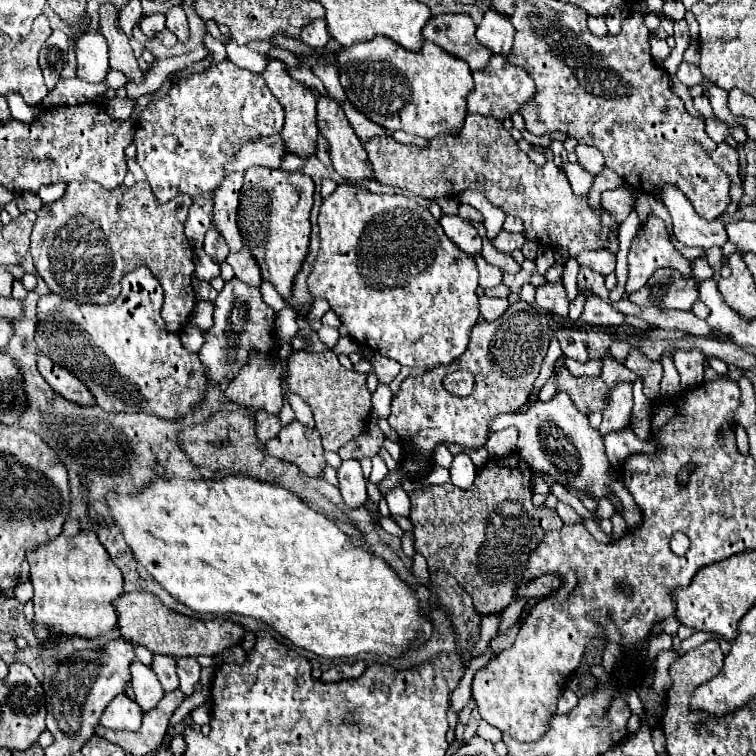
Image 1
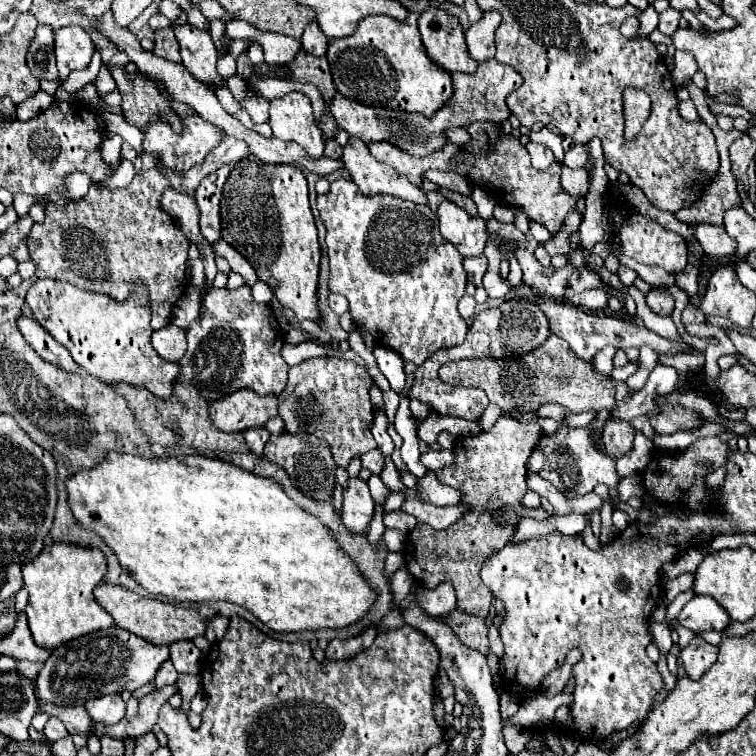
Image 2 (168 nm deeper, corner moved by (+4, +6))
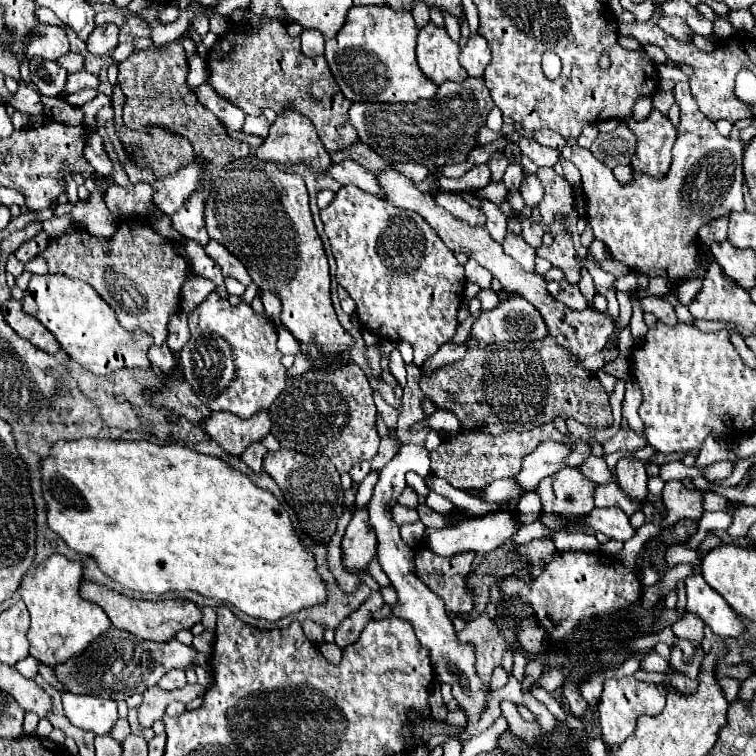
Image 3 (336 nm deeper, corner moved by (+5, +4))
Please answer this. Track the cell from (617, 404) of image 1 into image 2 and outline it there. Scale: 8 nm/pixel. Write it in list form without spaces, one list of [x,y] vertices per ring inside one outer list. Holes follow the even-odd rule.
[[[610,419],[604,423],[602,439],[608,455],[612,455],[612,459],[618,459],[622,453],[626,453],[632,447],[634,427],[622,419]]]

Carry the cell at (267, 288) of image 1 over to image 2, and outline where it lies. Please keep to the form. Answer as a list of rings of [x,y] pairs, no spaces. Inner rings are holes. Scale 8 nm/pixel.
[[[258,281],[258,283],[252,287],[252,295],[254,295],[256,301],[262,301],[262,303],[270,303],[272,297],[274,297],[272,289],[268,289],[268,285],[264,285],[262,281]]]

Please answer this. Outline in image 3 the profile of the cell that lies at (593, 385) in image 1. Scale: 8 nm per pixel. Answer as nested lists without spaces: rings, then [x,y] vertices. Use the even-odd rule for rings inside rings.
[[[551,335],[529,343],[481,343],[469,337],[465,345],[467,353],[463,359],[447,363],[433,373],[423,373],[419,379],[421,391],[437,409],[457,415],[461,431],[483,431],[491,435],[527,431],[557,417],[571,417],[591,429],[607,429],[613,425],[609,395],[597,375],[583,371]]]

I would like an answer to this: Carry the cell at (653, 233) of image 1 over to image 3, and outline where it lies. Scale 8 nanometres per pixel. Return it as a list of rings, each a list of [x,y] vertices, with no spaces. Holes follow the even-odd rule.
[[[687,81],[677,83],[677,85],[673,87],[673,95],[675,95],[677,105],[681,107],[681,121],[679,121],[679,127],[677,127],[677,141],[675,141],[675,147],[673,147],[673,161],[671,161],[671,167],[669,167],[669,171],[667,171],[661,179],[655,179],[655,177],[651,177],[651,175],[643,175],[643,171],[633,169],[633,171],[631,171],[631,181],[625,183],[625,185],[621,185],[621,183],[613,177],[613,171],[611,171],[609,167],[605,167],[599,159],[595,159],[593,153],[591,153],[589,149],[583,149],[583,147],[579,147],[579,145],[565,145],[561,153],[563,153],[565,159],[573,161],[573,163],[577,165],[577,169],[581,171],[583,191],[585,191],[585,199],[587,199],[587,219],[589,219],[589,223],[591,223],[591,227],[593,227],[595,239],[599,239],[599,241],[603,241],[603,243],[607,245],[607,249],[609,249],[609,253],[611,253],[613,259],[623,261],[631,271],[641,273],[641,275],[647,275],[647,277],[663,277],[663,279],[669,279],[669,281],[703,279],[705,273],[707,273],[707,269],[709,269],[709,263],[707,263],[705,259],[701,259],[701,255],[699,255],[699,249],[697,249],[697,231],[701,229],[701,225],[705,225],[705,223],[709,223],[709,221],[715,221],[715,219],[721,219],[721,217],[725,217],[725,215],[729,215],[729,213],[733,213],[733,211],[745,211],[745,207],[743,207],[743,181],[745,181],[745,179],[743,179],[743,145],[745,145],[745,143],[743,143],[743,141],[735,141],[735,139],[729,139],[729,137],[723,137],[723,135],[717,131],[717,127],[713,125],[713,121],[709,121],[709,119],[699,111],[699,107],[697,107],[697,103],[695,103],[695,99],[693,99],[689,87],[687,87]]]

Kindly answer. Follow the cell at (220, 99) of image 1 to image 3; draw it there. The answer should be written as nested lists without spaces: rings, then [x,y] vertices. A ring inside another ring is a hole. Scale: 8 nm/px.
[[[247,115],[242,132],[246,135],[259,135],[261,139],[267,139],[267,135],[269,135],[269,121],[267,121],[263,115]]]

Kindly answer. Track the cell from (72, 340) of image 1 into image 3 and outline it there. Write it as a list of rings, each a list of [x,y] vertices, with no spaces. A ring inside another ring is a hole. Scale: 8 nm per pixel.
[[[33,275],[23,297],[23,311],[47,327],[61,349],[81,367],[95,375],[109,375],[123,367],[149,369],[147,349],[151,335],[143,331],[123,331],[115,319],[115,311],[83,281],[67,279],[65,275]]]

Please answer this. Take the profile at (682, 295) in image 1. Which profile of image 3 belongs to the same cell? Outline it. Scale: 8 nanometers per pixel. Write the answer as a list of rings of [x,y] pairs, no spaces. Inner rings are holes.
[[[645,297],[645,299],[641,299],[641,307],[643,307],[643,311],[653,313],[665,325],[669,325],[669,327],[677,325],[675,309],[673,309],[673,305],[665,297]]]

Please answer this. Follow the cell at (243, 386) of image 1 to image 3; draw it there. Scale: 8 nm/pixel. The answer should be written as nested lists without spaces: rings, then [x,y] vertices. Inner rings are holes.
[[[219,411],[213,413],[203,427],[207,435],[217,441],[227,455],[241,457],[241,453],[251,443],[261,441],[269,433],[271,419],[267,411],[259,411],[259,415],[253,415],[251,419],[239,419],[237,415]]]

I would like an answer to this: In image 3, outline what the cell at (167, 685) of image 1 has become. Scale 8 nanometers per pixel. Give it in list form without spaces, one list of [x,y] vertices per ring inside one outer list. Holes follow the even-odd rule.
[[[169,671],[165,673],[159,683],[157,683],[161,689],[167,689],[167,691],[173,691],[173,689],[181,689],[187,685],[185,681],[185,671]]]

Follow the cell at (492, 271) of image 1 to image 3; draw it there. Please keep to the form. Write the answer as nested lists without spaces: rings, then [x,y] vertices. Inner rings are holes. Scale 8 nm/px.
[[[475,259],[467,261],[467,265],[465,265],[465,277],[467,277],[467,281],[477,283],[479,287],[489,287],[489,283],[493,279],[493,275],[485,267],[481,267],[479,263],[475,263]]]

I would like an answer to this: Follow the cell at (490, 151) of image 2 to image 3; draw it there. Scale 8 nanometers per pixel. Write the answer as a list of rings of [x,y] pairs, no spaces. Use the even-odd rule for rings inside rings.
[[[541,167],[537,171],[537,177],[545,185],[545,197],[539,203],[541,223],[545,229],[551,229],[555,215],[557,213],[567,215],[573,209],[575,199],[571,195],[571,185],[561,175],[557,175],[557,171],[553,167]]]

